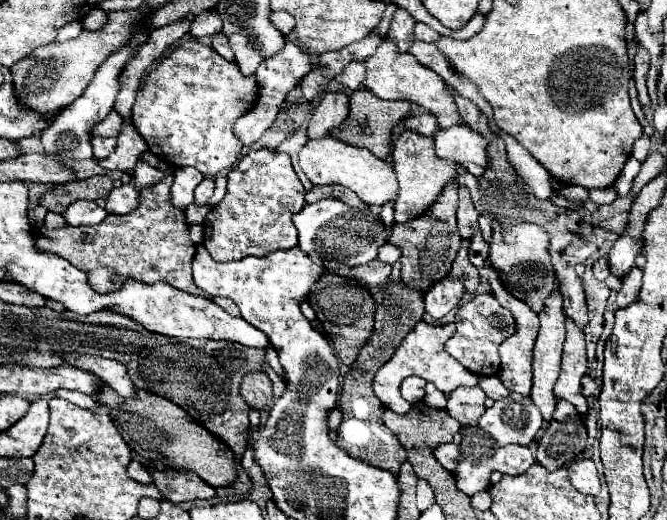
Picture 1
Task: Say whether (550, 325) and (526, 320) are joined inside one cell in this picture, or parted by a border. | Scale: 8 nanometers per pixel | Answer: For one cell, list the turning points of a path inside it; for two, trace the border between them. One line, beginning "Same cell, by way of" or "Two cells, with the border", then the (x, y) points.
Two cells, with the border (530, 396), (532, 390), (532, 365), (534, 358), (533, 348), (538, 336), (538, 329), (540, 328), (538, 315)

